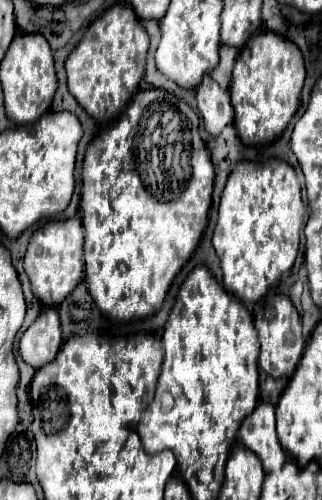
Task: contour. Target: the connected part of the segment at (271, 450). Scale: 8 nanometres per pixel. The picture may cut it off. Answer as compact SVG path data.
M263 401L241 423L239 443L261 459L265 473L279 471L287 461L287 453L279 445L275 433L275 409Z

